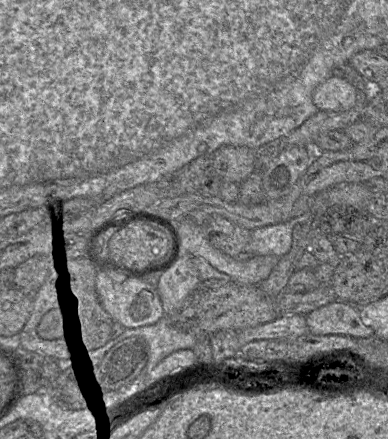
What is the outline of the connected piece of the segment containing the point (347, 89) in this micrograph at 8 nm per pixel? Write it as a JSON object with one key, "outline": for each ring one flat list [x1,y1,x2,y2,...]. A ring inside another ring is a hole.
{"outline":[[330,76,313,92,318,111,347,111,358,104,358,90,344,78]]}

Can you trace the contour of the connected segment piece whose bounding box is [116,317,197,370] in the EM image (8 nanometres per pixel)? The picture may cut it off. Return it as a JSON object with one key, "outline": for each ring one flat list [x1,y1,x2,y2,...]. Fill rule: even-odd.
{"outline":[[167,317,162,318,153,326,126,329,116,338,116,344,128,337,139,337,148,342,151,356,147,363,147,370,152,370,172,353,192,349,197,343,195,334,189,334,174,327]]}

